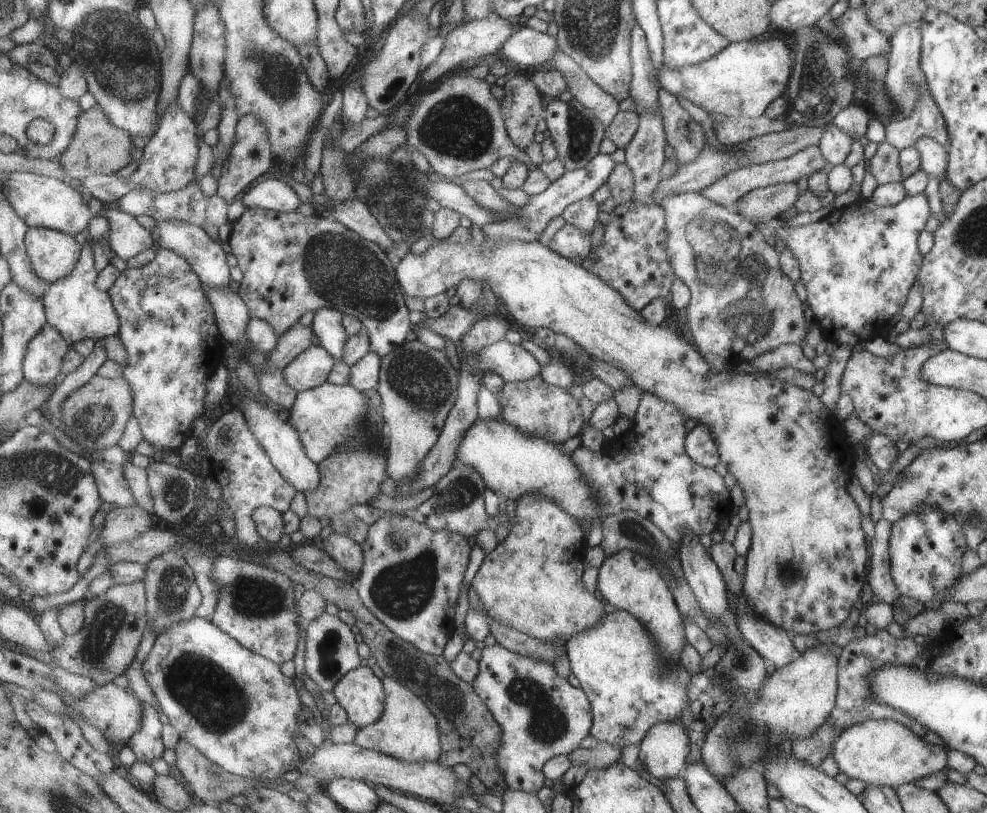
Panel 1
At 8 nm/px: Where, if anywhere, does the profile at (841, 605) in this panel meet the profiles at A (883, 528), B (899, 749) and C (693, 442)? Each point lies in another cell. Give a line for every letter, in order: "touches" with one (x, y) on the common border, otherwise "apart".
A: touches (867, 551)
B: apart
C: touches (712, 439)

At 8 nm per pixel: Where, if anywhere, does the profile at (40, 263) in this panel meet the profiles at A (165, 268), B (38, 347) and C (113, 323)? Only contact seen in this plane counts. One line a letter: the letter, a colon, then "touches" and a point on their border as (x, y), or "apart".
A: apart
B: apart
C: touches (72, 270)

